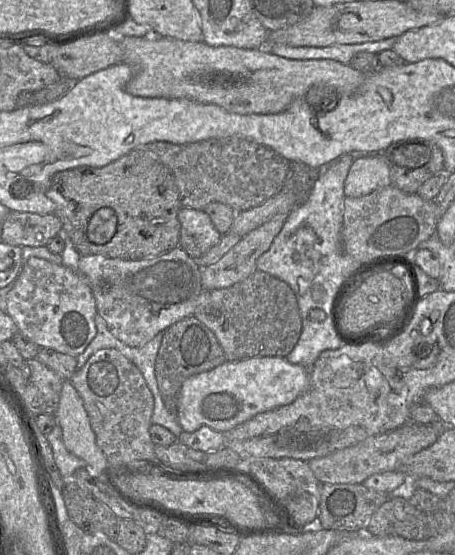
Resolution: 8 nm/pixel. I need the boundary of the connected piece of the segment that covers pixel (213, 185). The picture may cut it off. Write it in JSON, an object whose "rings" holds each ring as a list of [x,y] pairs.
{"rings":[[[230,136],[188,144],[152,142],[146,151],[165,165],[173,174],[182,207],[203,210],[211,202],[221,202],[236,213],[259,206],[284,189],[289,176],[290,161],[273,149],[247,138]]]}

